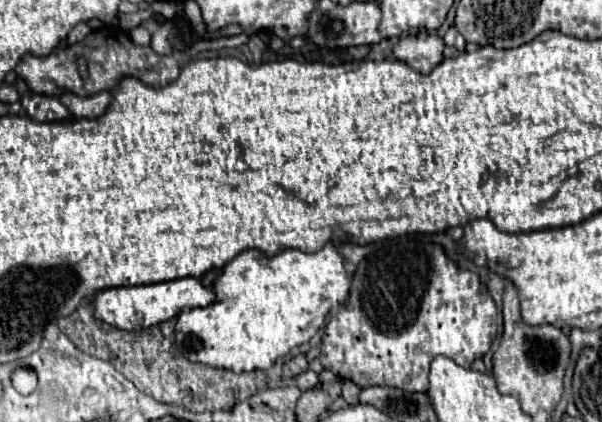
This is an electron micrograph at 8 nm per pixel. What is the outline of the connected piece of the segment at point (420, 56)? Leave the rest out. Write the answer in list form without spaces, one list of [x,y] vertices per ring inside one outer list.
[[[427,31],[413,33],[399,41],[393,49],[393,57],[409,63],[415,71],[429,75],[443,61],[443,39],[439,35],[431,35]]]

